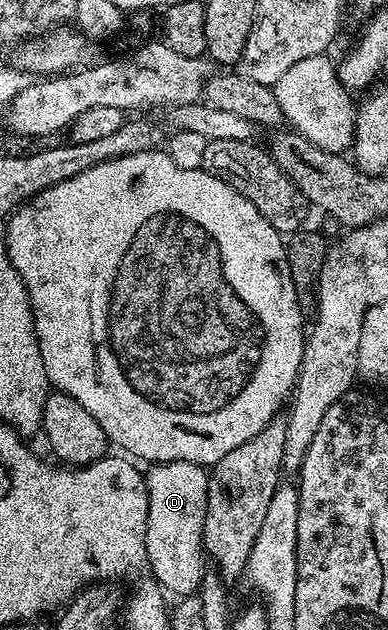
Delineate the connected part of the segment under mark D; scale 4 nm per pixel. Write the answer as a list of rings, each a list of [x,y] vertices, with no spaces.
[[[176,460],[165,464],[154,463],[148,468],[145,472],[145,488],[148,490],[148,516],[147,534],[145,535],[145,554],[148,569],[152,570],[152,572],[150,572],[152,577],[155,581],[157,581],[158,585],[164,591],[168,592],[169,590],[175,593],[175,596],[194,595],[201,585],[204,573],[207,571],[207,566],[203,564],[203,562],[205,563],[205,558],[203,555],[203,545],[201,543],[201,538],[202,526],[204,526],[206,518],[206,498],[207,490],[209,489],[208,473],[202,465],[195,463],[183,463],[182,460]]]

